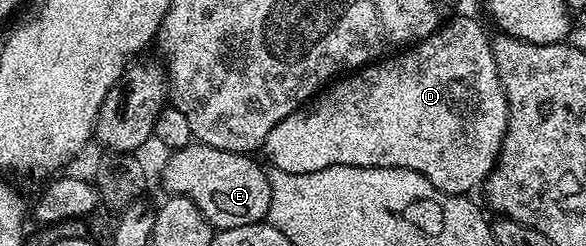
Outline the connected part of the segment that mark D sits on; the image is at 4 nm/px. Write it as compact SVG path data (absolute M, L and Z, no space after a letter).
M457 17L446 20L429 37L425 37L416 45L410 45L396 55L386 56L384 59L365 65L340 79L334 80L324 91L317 94L315 100L302 105L287 119L282 119L271 127L271 135L267 135L263 146L263 153L269 156L269 165L279 171L287 171L291 175L307 175L311 171L323 171L336 165L350 165L351 167L395 167L396 169L410 169L423 175L433 186L444 193L458 195L472 194L472 189L484 186L485 179L492 169L497 166L497 157L501 154L501 144L507 131L509 108L503 87L499 83L499 75L495 67L495 55L490 34L485 34L485 29L473 17Z

